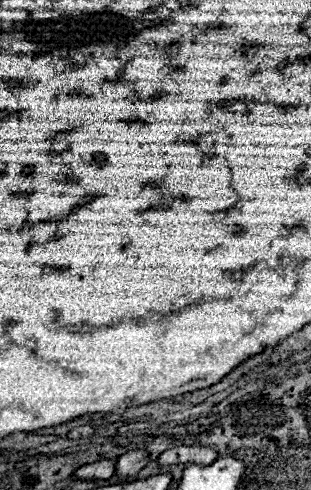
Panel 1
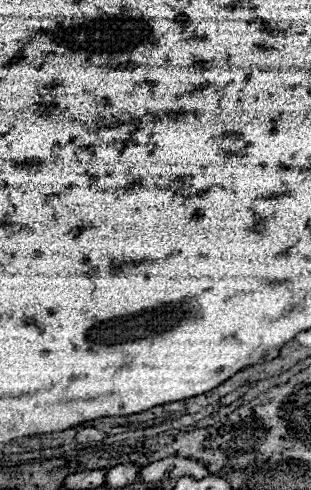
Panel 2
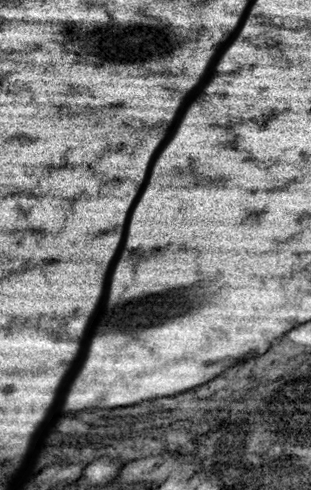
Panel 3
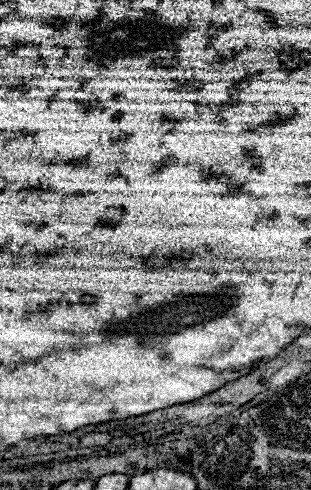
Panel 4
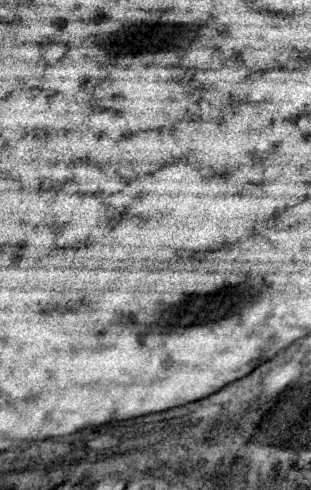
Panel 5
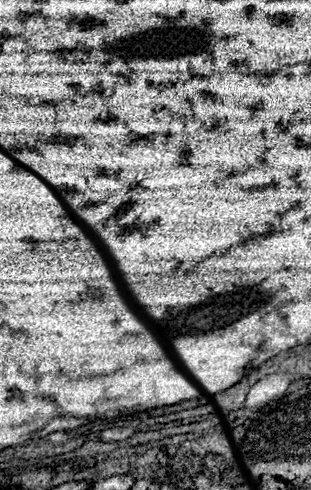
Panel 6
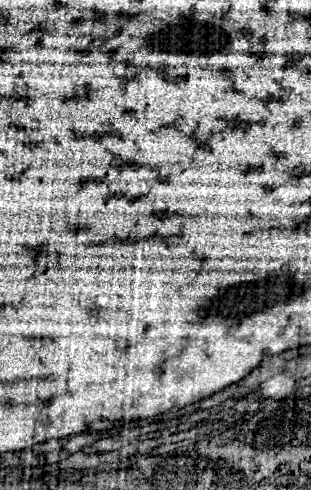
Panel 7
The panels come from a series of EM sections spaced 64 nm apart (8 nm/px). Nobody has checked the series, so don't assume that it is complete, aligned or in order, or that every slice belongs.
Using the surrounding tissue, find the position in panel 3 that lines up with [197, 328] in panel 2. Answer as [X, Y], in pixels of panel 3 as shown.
[184, 321]

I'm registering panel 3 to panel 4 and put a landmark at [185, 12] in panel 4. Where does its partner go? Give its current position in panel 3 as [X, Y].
[200, 21]

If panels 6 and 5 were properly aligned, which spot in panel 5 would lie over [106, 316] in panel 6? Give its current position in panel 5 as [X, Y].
[89, 328]

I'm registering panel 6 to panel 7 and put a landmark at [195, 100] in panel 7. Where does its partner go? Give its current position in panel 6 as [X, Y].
[188, 105]

